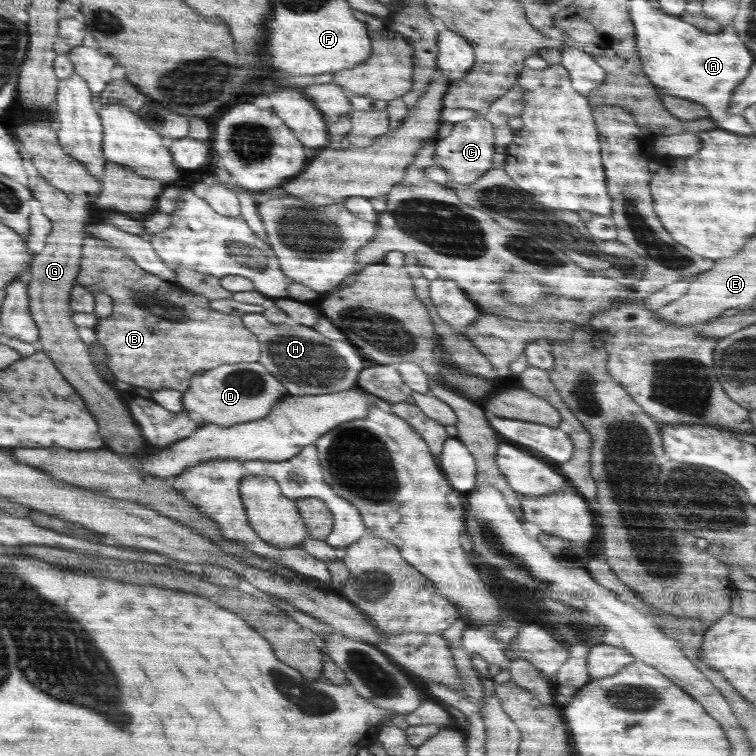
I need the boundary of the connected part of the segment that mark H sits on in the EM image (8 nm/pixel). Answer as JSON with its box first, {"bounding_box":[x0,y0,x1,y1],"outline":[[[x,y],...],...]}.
{"bounding_box":[242,313,368,396],"outline":[[[263,313],[244,314],[242,322],[258,338],[268,342],[268,352],[260,352],[257,360],[294,396],[318,396],[345,391],[357,386],[360,371],[368,364],[348,342],[336,342],[318,334],[308,326],[274,326]]]}

